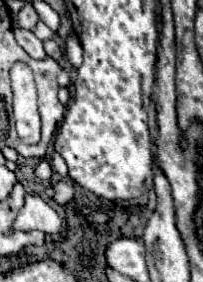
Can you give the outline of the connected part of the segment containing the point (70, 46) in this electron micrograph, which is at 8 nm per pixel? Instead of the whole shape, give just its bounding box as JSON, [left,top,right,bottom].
[67,34,83,68]

